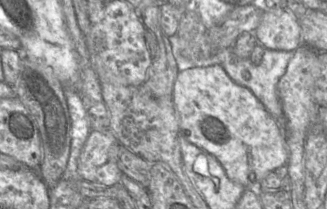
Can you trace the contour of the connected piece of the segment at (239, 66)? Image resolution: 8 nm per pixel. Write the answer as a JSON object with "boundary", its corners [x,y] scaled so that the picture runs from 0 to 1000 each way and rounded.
{"boundary":[[[541,148],[520,182],[529,258],[538,278],[544,335],[569,335],[578,325],[630,321],[642,311],[673,311],[691,340],[697,364],[728,407],[749,411],[798,483],[813,526],[844,574],[856,617],[862,617],[862,651],[872,660],[872,565],[862,536],[856,478],[850,464],[847,407],[859,368],[872,354],[881,301],[893,278],[899,244],[859,244],[807,234],[804,278],[795,306],[777,311],[761,278],[731,278],[709,225],[673,239],[654,268],[636,282],[581,287],[560,278],[547,244],[547,182]]]}

